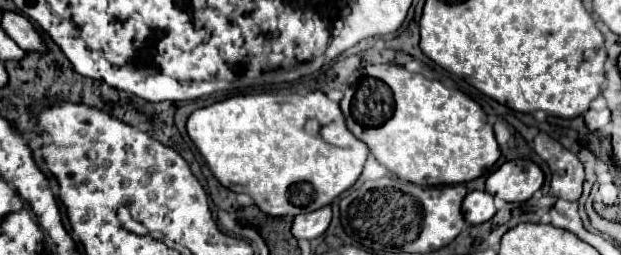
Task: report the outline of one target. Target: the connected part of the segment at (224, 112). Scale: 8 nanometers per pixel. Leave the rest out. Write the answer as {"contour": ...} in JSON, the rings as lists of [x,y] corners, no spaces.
{"contour":[[[321,91],[307,95],[235,95],[193,111],[187,119],[187,133],[219,183],[235,193],[251,195],[257,207],[271,217],[294,217],[329,205],[355,185],[369,155],[367,145],[347,129],[339,103]]]}

